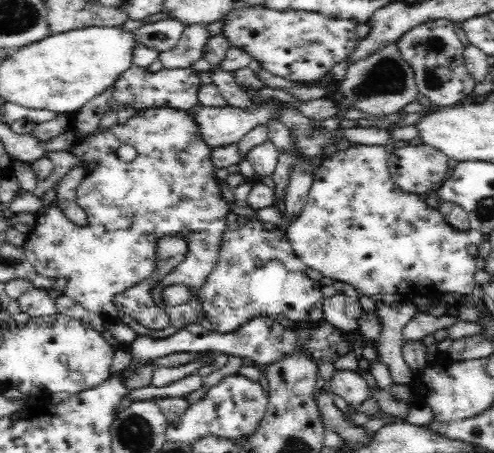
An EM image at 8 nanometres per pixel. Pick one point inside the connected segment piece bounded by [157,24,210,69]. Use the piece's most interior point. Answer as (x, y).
(189, 49)

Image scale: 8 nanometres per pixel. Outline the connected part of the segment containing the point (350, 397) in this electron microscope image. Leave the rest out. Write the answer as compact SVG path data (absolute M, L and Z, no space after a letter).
M338 371L333 375L332 391L346 401L348 408L358 408L372 397L360 371Z

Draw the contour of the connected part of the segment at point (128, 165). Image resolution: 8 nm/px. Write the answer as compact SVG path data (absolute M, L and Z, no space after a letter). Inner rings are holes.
M170 105L140 109L126 122L117 122L105 129L98 126L90 134L77 137L67 152L79 160L78 168L85 169L77 188L76 200L85 212L87 224L78 227L70 222L58 210L56 202L50 209L39 210L22 246L36 274L49 280L64 278L67 286L64 286L62 295L76 301L87 311L98 312L101 316L112 319L119 318L140 336L165 339L188 324L199 324L205 314L200 294L205 281L218 265L222 236L227 228L226 216L232 210L231 204L222 195L220 179L216 177L216 168L212 163L212 148L204 142L196 119L188 111L173 109ZM123 144L134 146L136 150L137 156L131 162L120 161L117 156L116 150ZM164 236L181 236L186 241L188 250L184 260L168 274L164 274L164 278L154 288L150 288L154 305L168 314L170 322L170 326L164 330L151 330L138 325L136 320L125 313L116 311L116 307L112 305L112 296L134 288L155 276L158 268L157 241ZM174 284L186 286L190 293L190 300L185 302L184 307L173 308L163 303L162 290Z

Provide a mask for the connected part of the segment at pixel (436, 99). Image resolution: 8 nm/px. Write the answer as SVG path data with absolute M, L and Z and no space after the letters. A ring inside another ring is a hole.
M442 18L427 20L404 32L395 44L402 60L413 70L413 79L421 96L440 106L452 106L470 94L475 84L463 69L465 48L455 32L454 22Z

